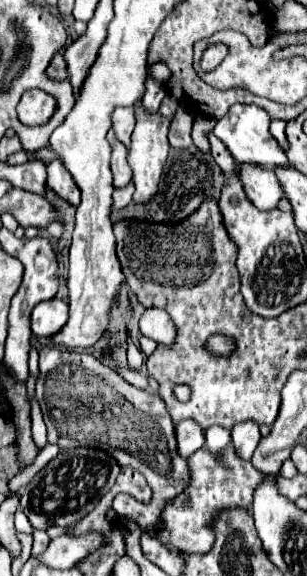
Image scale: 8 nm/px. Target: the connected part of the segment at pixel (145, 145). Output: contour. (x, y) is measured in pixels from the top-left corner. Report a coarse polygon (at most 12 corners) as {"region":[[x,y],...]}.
{"region":[[135,107],[127,153],[133,203],[149,203],[167,161],[169,119]]}

